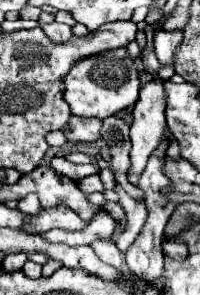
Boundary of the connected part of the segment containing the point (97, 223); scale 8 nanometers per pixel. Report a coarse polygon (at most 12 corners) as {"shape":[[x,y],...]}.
{"shape":[[96,213],[88,229],[72,233],[52,229],[42,237],[64,245],[90,245],[110,239],[116,219],[110,213]]}

